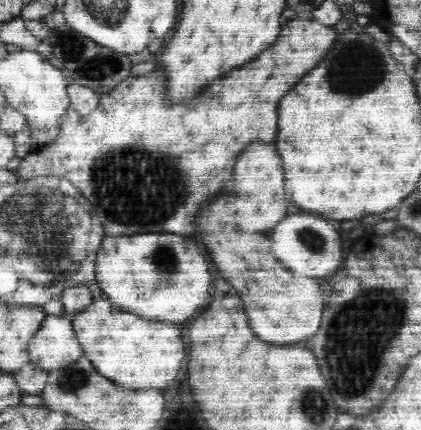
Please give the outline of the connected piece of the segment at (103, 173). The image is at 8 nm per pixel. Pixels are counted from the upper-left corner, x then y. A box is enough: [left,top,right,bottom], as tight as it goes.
[17,18,339,236]

